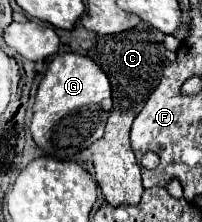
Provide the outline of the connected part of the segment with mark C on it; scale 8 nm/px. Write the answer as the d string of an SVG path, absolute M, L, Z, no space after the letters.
M140 23L138 27L126 33L98 37L96 55L92 59L104 69L104 73L108 75L112 83L114 105L112 105L102 139L98 139L90 149L92 149L96 181L104 193L104 199L110 205L126 205L126 203L136 205L144 191L142 179L140 179L140 167L130 147L130 125L134 117L140 113L140 109L144 107L150 93L156 89L158 79L162 75L164 61L166 61L166 49L162 43L164 37L166 35L158 33L154 27L146 23Z

